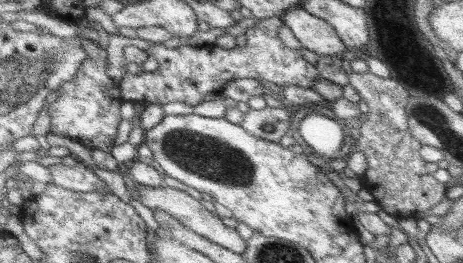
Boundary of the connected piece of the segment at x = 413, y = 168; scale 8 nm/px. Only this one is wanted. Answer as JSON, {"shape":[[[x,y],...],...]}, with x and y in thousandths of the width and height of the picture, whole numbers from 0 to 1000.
{"shape":[[[762,274],[752,300],[780,384],[795,399],[795,437],[784,441],[780,479],[765,502],[769,529],[760,574],[788,586],[795,639],[782,669],[812,772],[853,829],[877,833],[959,764],[963,707],[920,646],[920,612],[907,601],[905,582],[914,551],[890,525],[879,490],[883,460],[875,399],[886,365],[881,342],[855,300],[821,297],[797,274]]]}

